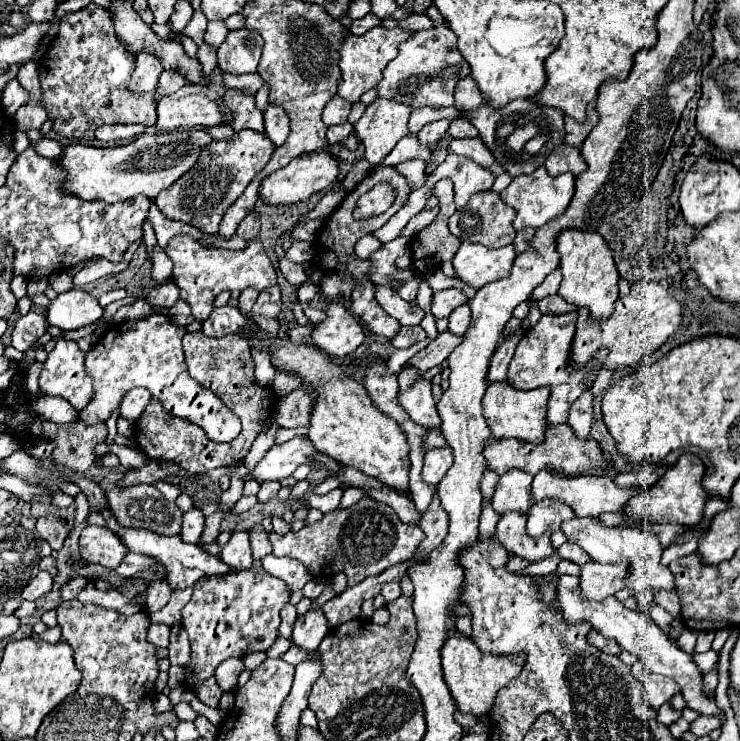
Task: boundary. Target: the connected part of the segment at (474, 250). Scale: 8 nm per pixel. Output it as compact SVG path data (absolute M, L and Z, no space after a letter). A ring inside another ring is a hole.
M463 241L453 257L453 269L465 285L481 289L491 281L509 277L513 259L513 245L501 249L487 249L485 245L473 245L469 241Z

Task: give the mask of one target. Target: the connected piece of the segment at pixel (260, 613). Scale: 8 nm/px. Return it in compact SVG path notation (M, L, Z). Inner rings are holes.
M251 567L251 569L241 569L241 571L231 571L227 575L213 575L199 579L193 585L193 597L183 609L183 621L181 625L189 633L191 641L191 661L185 665L185 685L191 689L205 705L217 707L223 691L217 687L213 671L217 669L219 663L231 657L245 657L255 651L267 651L275 639L277 639L277 627L279 627L279 611L289 603L289 589L287 585L269 575L263 567Z

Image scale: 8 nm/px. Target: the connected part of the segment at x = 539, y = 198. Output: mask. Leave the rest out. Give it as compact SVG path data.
M539 167L533 175L515 177L511 181L511 185L501 193L501 199L517 211L517 217L515 217L513 225L515 225L517 231L521 231L525 227L539 229L547 221L553 221L553 219L561 217L565 213L567 205L571 203L573 193L575 193L575 177L573 175L565 173L565 175L559 175L559 177L551 177L545 171L545 167Z

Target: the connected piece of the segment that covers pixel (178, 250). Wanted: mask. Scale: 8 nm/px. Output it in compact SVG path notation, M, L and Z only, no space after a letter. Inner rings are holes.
M177 235L167 245L167 255L173 261L173 281L181 289L181 299L191 307L191 313L197 321L205 321L213 311L213 301L221 291L245 291L253 287L263 291L277 283L275 269L267 257L259 239L247 241L247 247L241 251L231 249L207 249L189 235Z

